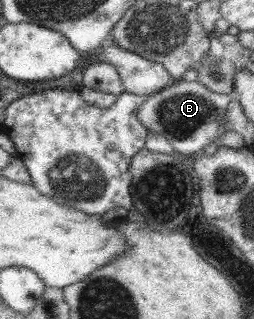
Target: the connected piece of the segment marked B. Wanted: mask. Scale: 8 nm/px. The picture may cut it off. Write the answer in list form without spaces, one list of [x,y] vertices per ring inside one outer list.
[[[180,78],[166,88],[148,95],[148,98],[137,106],[135,115],[147,131],[164,135],[173,152],[184,156],[215,148],[214,141],[225,133],[222,124],[230,100],[231,95],[210,92],[208,88],[199,84],[198,80],[185,82]]]

